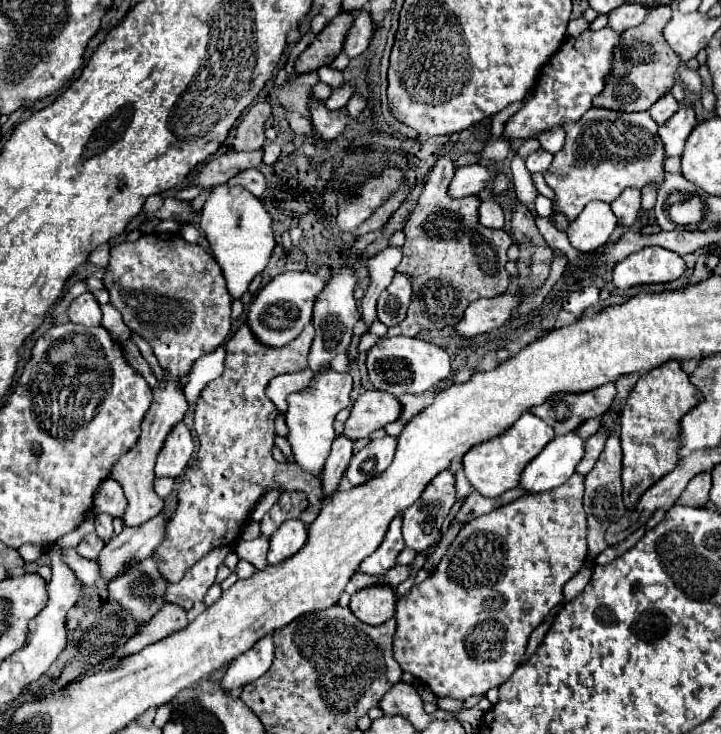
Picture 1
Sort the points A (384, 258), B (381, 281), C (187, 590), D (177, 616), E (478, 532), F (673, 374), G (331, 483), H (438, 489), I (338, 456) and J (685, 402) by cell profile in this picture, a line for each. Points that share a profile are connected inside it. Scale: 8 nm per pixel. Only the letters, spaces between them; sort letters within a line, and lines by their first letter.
A B
C
D
E
F J
G I
H

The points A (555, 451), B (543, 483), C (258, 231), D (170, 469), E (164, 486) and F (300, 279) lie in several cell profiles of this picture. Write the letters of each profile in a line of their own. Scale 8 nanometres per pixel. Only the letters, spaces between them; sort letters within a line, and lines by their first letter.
A B
C
D
E
F

